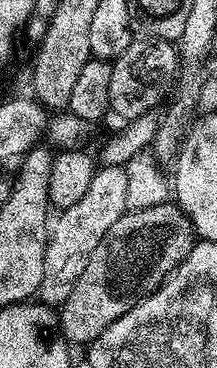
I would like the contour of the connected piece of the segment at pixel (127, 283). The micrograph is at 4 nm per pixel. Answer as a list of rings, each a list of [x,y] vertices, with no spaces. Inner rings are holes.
[[[177,203],[127,209],[112,227],[108,227],[108,235],[104,235],[96,251],[92,251],[88,267],[80,271],[72,295],[68,295],[60,307],[61,336],[71,346],[89,346],[90,342],[104,335],[116,319],[156,292],[190,254],[195,240],[194,224]]]

